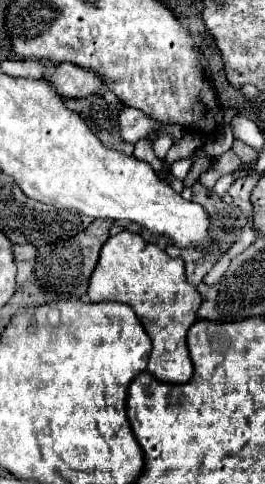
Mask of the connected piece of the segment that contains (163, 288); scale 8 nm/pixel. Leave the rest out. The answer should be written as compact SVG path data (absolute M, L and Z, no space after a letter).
M121 231L103 245L87 295L93 303L121 301L135 311L137 319L153 341L147 371L157 381L175 385L187 383L193 377L193 363L187 351L185 335L197 319L197 309L203 299L197 289L185 281L185 269L179 257L171 259L157 245L143 241L141 235Z

